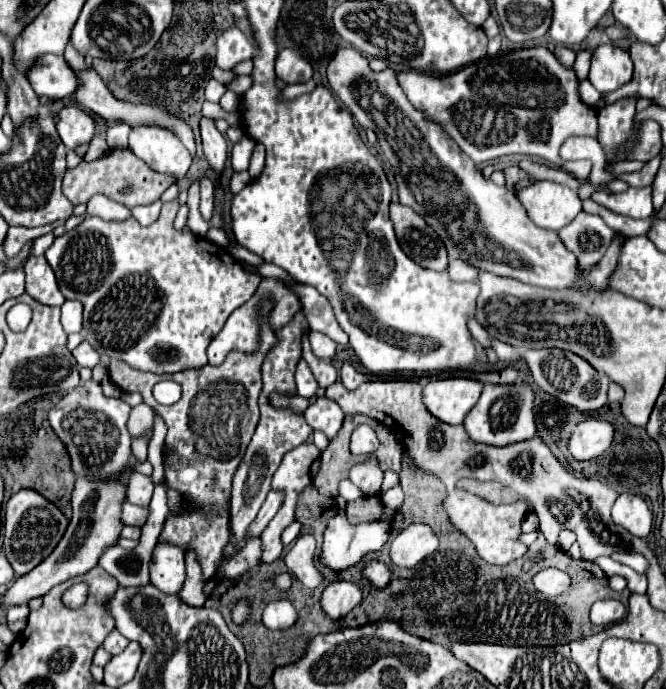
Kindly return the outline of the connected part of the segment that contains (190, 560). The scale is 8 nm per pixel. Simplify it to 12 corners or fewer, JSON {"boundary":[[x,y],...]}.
{"boundary":[[186,552],[180,600],[204,606],[206,580],[196,552]]}

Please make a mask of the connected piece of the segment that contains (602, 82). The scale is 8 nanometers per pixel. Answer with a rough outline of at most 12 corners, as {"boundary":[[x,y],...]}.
{"boundary":[[602,44],[592,54],[588,80],[600,94],[632,80],[628,50]]}

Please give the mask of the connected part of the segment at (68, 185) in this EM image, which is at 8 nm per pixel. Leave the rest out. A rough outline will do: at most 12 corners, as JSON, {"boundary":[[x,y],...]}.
{"boundary":[[132,150],[66,170],[74,206],[106,194],[126,208],[160,200],[172,174],[152,172]]}

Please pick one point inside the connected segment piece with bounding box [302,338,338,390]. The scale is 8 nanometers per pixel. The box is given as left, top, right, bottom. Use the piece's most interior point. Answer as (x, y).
(324, 372)

